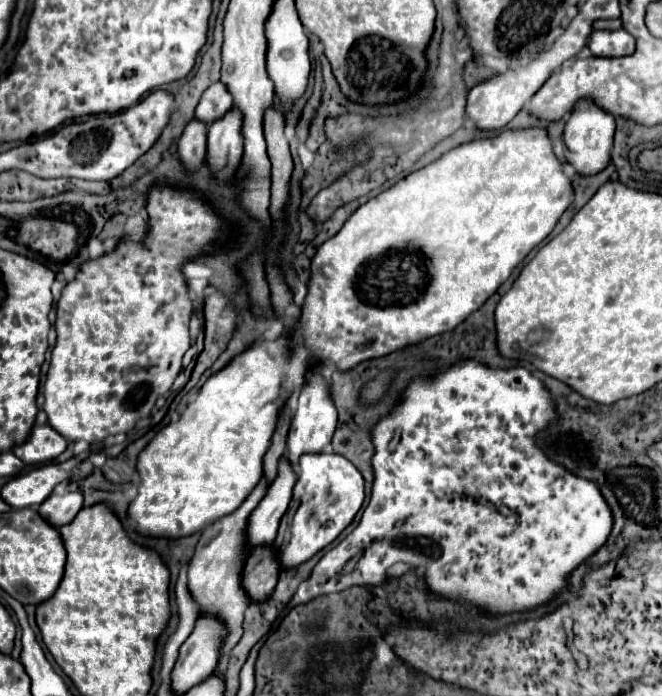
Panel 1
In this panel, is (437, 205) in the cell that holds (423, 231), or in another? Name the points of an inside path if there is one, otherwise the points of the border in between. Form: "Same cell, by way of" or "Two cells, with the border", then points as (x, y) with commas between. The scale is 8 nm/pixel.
Same cell, by way of (436, 219)

